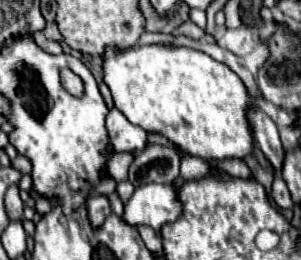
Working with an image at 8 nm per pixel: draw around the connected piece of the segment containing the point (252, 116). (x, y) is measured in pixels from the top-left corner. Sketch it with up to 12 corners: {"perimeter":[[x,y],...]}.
{"perimeter":[[259,107],[249,123],[259,149],[281,171],[285,149],[277,125]]}

